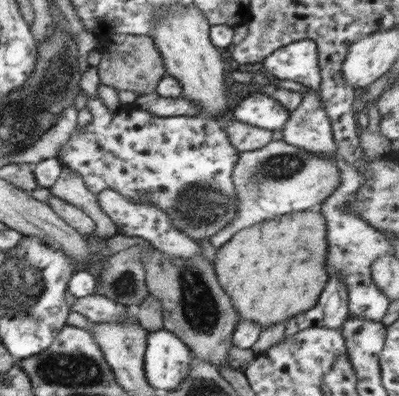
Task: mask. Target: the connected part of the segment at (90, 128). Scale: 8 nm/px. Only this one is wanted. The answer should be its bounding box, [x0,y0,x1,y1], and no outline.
[56,66,239,241]

